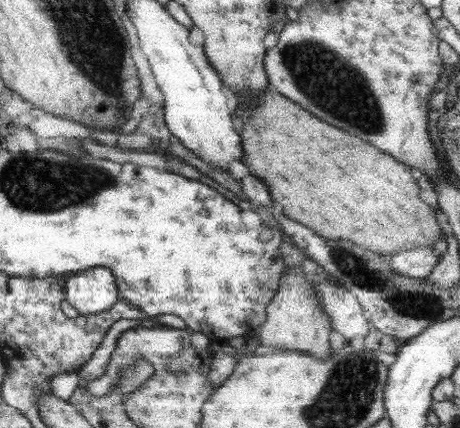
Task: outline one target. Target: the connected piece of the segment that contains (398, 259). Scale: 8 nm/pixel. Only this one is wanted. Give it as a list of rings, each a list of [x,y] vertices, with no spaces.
[[[417,247],[414,249],[405,248],[389,256],[390,267],[394,273],[408,277],[427,277],[433,267],[439,262],[442,255],[442,247]]]

